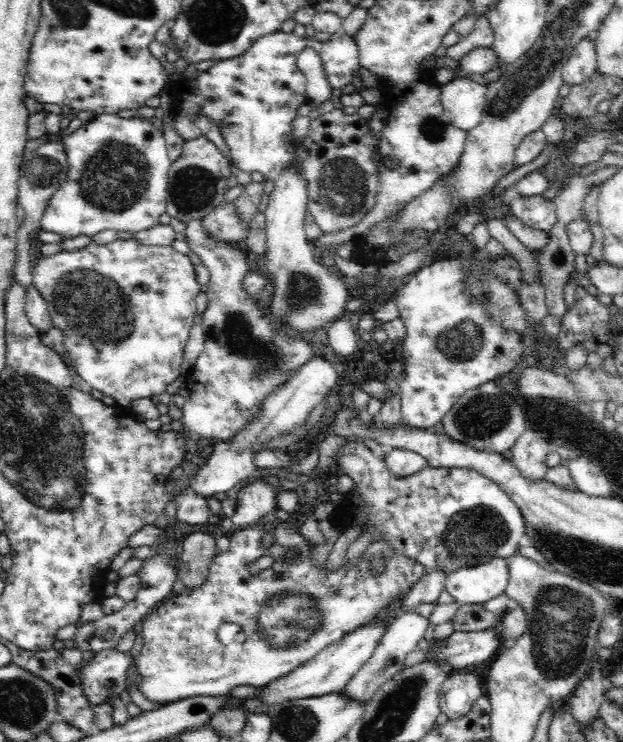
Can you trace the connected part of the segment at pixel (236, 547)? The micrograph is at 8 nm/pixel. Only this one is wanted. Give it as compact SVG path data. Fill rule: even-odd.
M283 521L277 527L272 524L246 527L231 534L228 536L228 550L212 559L208 580L202 588L184 590L181 596L174 596L162 606L157 606L142 620L142 654L137 660L139 677L135 683L146 700L164 705L190 696L224 696L236 686L244 684L256 688L266 686L312 660L330 644L369 624L390 606L390 601L398 600L424 576L422 565L404 555L385 554L382 543L370 543L356 567L345 570L345 566L342 566L337 572L322 571L312 565L308 555L308 547L316 544L300 537L298 531L298 526ZM266 533L273 536L269 545L263 545L261 541ZM292 549L296 551L296 556L291 556ZM264 555L274 558L272 567L257 575L249 575L248 563ZM372 559L384 559L382 572L375 572L371 568L369 564ZM274 574L282 578L275 580ZM222 624L238 624L242 628L246 641L237 651L220 644L218 628Z

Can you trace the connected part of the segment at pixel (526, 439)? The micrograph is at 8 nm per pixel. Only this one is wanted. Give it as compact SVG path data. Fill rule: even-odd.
M525 429L515 440L514 446L510 448L511 461L524 478L530 480L544 478L544 474L549 468L546 465L546 456L551 449L552 446L540 435L540 432Z

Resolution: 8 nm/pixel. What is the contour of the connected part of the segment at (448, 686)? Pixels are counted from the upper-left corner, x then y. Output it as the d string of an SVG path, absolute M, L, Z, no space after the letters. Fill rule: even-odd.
M449 673L438 691L441 718L458 720L469 714L476 700L483 695L480 686L472 673Z

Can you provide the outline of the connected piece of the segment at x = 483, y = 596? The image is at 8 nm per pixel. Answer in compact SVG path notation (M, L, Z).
M493 558L490 562L482 563L474 568L462 567L445 578L446 589L457 604L482 604L505 594L510 582L507 558Z

